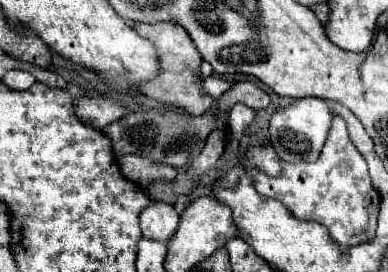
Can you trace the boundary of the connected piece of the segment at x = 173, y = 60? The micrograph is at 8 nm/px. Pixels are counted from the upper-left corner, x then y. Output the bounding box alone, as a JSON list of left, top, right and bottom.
[131,22,213,116]

